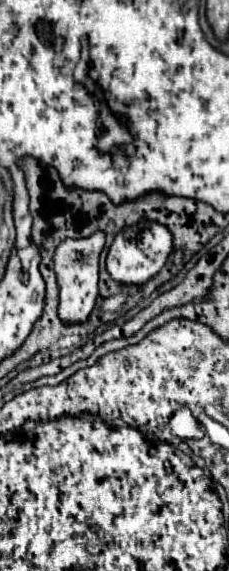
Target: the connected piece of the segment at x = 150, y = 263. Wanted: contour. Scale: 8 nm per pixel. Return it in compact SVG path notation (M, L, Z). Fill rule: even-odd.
M148 220L148 226L142 226L142 224L130 226L130 236L126 236L126 232L128 232L128 228L124 228L116 236L112 250L108 254L108 260L106 260L106 270L108 270L110 278L116 280L118 284L140 286L140 284L148 282L150 278L154 278L168 262L168 258L174 250L172 248L172 234L166 226L156 226L150 220Z

